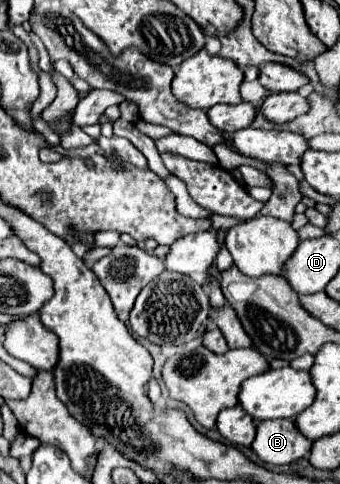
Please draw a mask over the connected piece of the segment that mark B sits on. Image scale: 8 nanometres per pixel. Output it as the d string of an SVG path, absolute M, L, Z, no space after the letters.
M290 419L260 421L252 451L270 465L290 465L310 453L312 441L306 439Z

